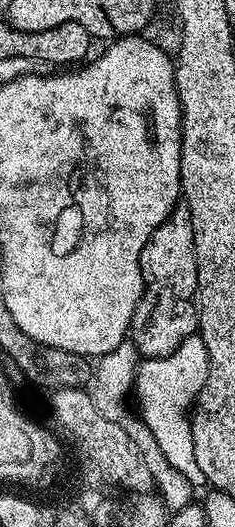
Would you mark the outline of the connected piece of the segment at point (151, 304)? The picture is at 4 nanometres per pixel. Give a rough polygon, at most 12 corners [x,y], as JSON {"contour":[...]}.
{"contour":[[178,202],[141,254],[129,329],[145,359],[198,334],[191,209]]}

